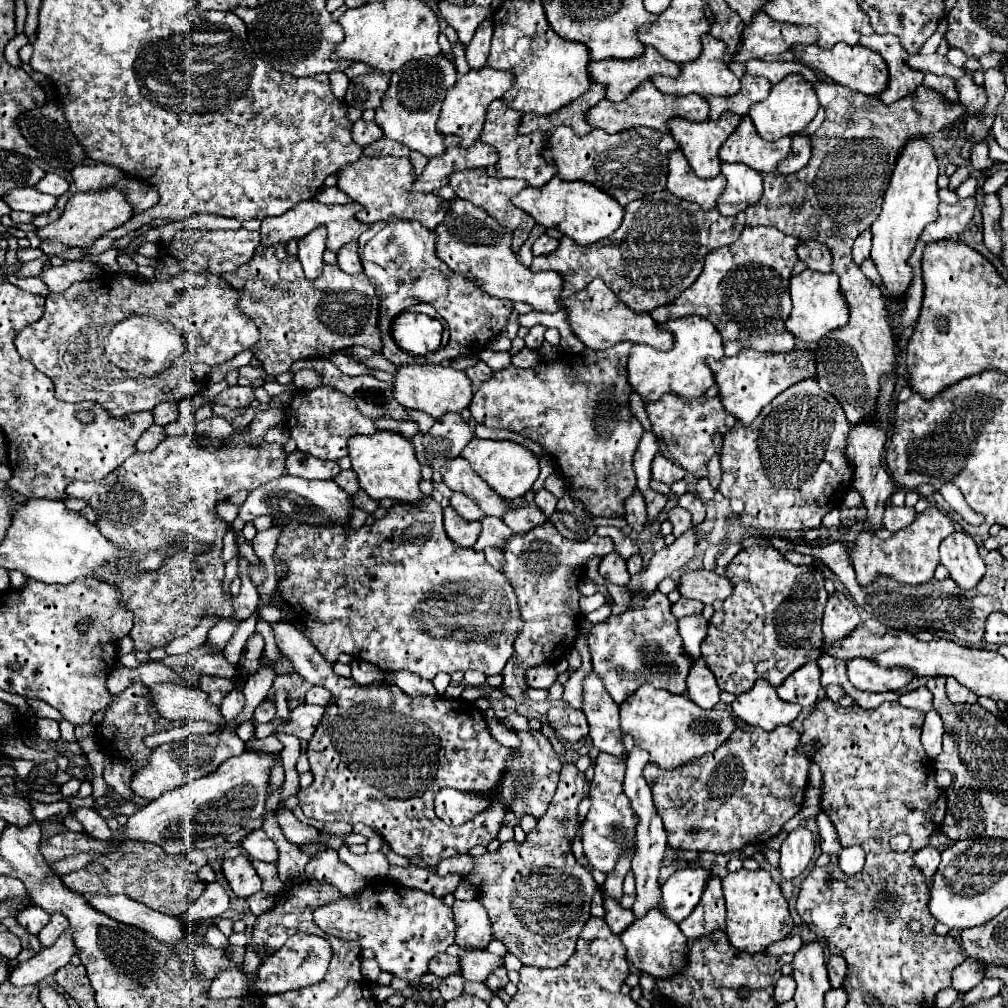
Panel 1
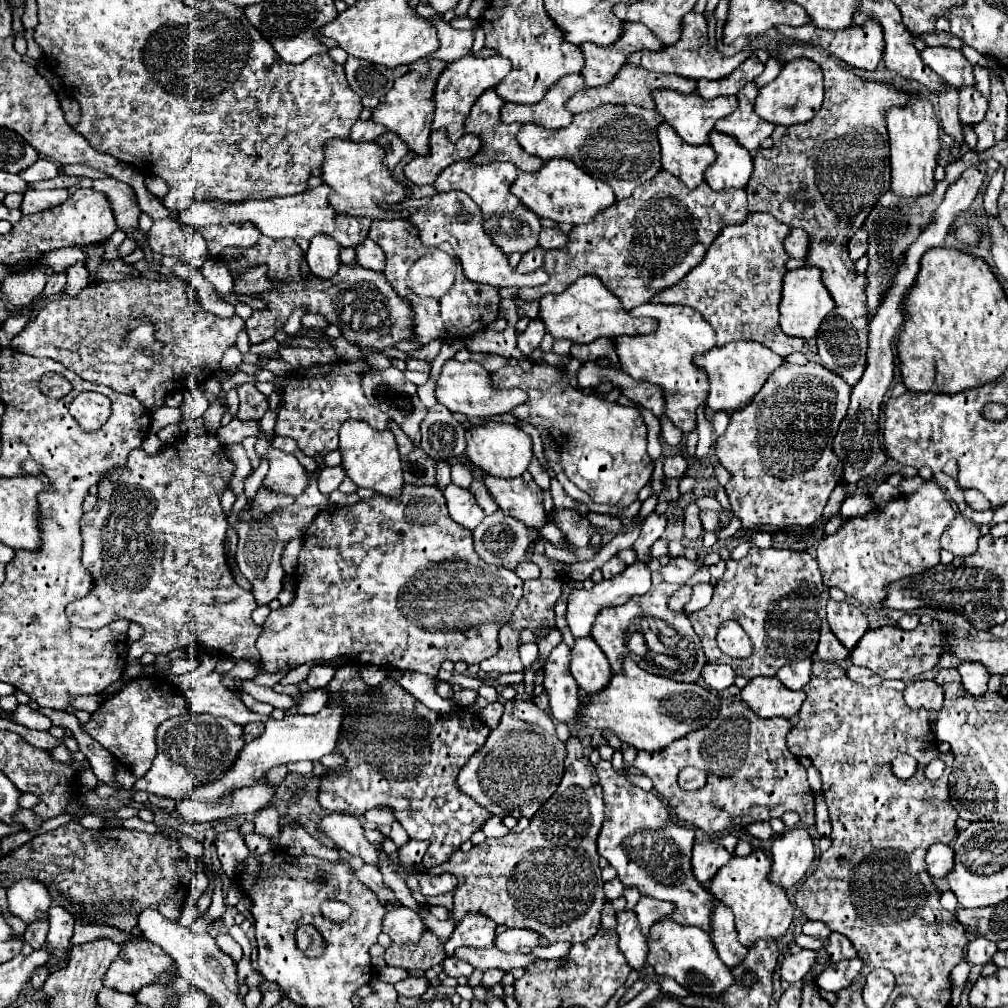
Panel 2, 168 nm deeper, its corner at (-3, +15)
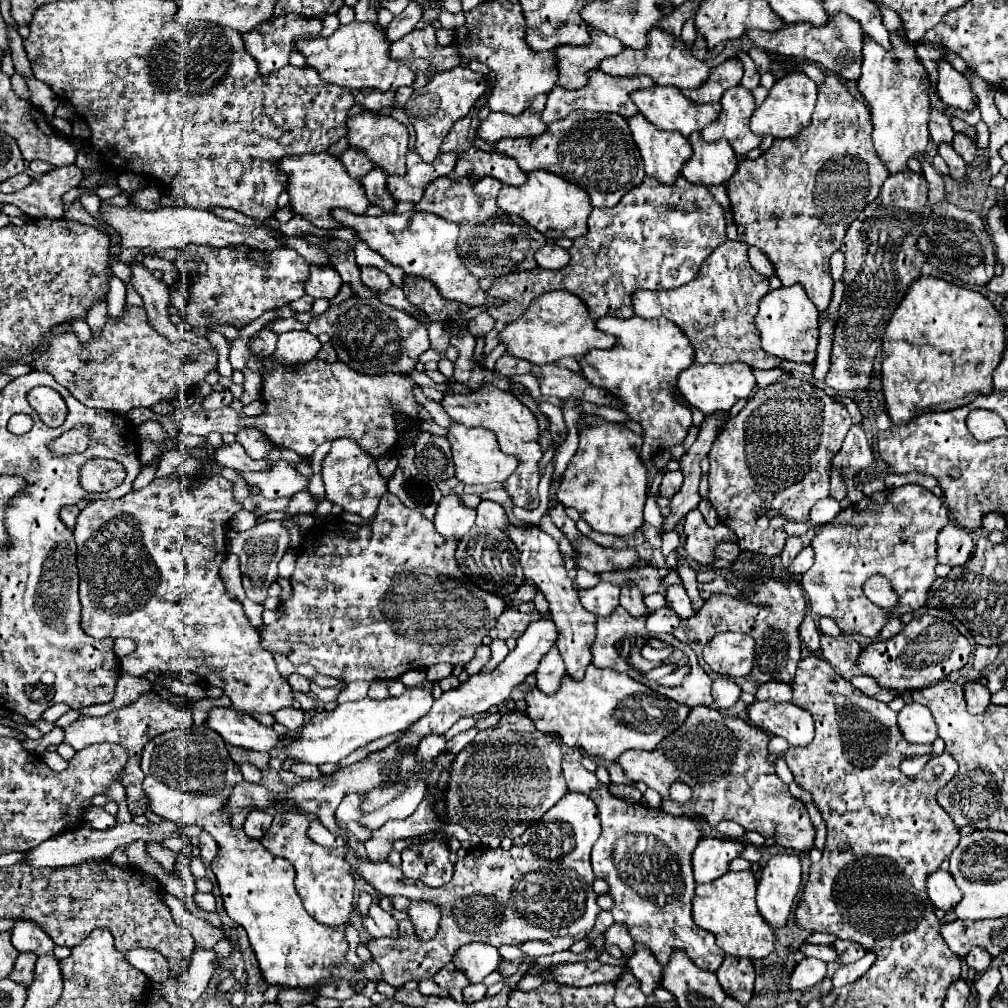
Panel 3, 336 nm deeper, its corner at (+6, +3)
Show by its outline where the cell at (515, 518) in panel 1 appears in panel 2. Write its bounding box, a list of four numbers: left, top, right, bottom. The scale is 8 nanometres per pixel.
[555,509,597,549]

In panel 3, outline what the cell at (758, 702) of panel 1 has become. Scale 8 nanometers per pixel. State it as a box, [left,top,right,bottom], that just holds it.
[748,701,814,745]

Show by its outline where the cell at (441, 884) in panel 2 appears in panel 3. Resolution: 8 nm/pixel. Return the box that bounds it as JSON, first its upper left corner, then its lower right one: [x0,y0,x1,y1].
[392,897,440,941]

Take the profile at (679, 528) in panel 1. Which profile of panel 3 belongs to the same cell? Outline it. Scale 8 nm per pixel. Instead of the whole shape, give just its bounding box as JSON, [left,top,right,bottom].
[684,509,736,567]

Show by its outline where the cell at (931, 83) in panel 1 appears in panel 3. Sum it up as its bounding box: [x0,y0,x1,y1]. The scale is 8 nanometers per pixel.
[938,143,966,179]

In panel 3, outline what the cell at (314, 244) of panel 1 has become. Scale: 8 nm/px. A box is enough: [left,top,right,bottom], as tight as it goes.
[304,265,342,299]

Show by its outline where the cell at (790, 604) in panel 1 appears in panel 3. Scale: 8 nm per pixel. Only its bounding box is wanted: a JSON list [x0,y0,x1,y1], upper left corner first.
[674,573,808,695]

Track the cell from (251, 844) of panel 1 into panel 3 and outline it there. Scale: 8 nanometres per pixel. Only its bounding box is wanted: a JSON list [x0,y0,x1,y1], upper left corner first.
[244,811,272,841]

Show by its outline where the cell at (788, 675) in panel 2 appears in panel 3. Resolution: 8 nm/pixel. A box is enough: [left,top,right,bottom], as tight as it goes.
[756,681,792,701]

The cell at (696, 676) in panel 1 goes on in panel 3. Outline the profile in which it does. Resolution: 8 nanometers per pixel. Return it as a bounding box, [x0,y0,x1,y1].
[712,677,742,709]

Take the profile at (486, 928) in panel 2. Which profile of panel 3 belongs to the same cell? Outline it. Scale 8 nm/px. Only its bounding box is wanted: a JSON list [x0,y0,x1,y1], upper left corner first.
[452,943,500,983]

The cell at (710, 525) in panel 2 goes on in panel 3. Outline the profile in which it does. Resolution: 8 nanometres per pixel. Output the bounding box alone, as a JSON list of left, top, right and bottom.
[714,541,740,563]

